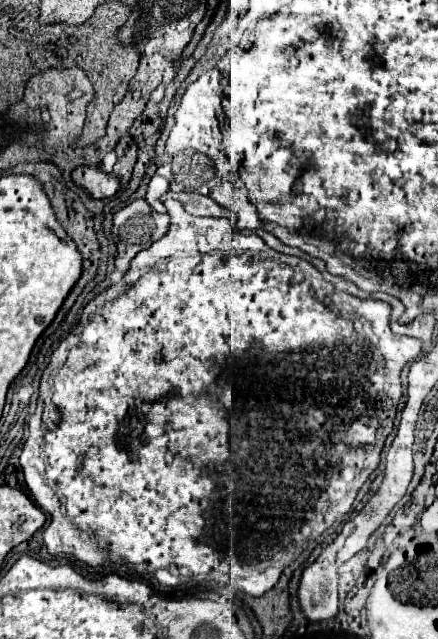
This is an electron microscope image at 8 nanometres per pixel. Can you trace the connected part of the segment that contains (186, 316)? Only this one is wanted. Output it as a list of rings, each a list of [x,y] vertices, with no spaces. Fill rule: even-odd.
[[[168,200],[164,202],[164,206],[170,216],[170,228],[164,234],[164,238],[154,242],[148,250],[142,250],[132,260],[130,270],[124,274],[124,282],[134,282],[134,284],[118,282],[106,288],[94,300],[90,300],[84,306],[76,328],[54,350],[50,358],[50,366],[44,370],[40,380],[38,406],[34,416],[31,416],[28,422],[29,438],[22,450],[20,464],[24,470],[26,486],[32,492],[36,504],[44,512],[50,512],[52,516],[52,522],[43,533],[43,540],[50,554],[72,554],[90,566],[100,566],[104,560],[112,556],[120,556],[132,564],[150,564],[152,568],[168,568],[174,576],[200,576],[200,556],[202,556],[202,576],[204,576],[204,558],[212,558],[214,574],[224,574],[224,580],[228,580],[230,584],[234,582],[234,588],[248,596],[262,596],[264,592],[276,586],[282,570],[290,562],[294,562],[310,542],[314,542],[326,528],[330,528],[336,518],[348,514],[358,490],[368,480],[368,476],[376,470],[380,462],[380,452],[384,448],[384,440],[394,428],[396,408],[402,396],[400,370],[404,368],[406,362],[414,360],[420,354],[422,342],[416,338],[392,334],[388,326],[390,306],[386,302],[360,300],[356,296],[336,292],[334,286],[326,282],[310,262],[296,256],[284,256],[268,248],[264,240],[254,234],[246,235],[234,231],[232,224],[226,218],[194,218],[194,234],[174,236],[172,222],[180,222],[180,226],[184,226],[190,214],[176,200]],[[182,368],[190,368],[190,384],[188,384],[190,388],[182,384],[188,380],[186,376],[182,380]],[[172,382],[178,382],[180,390],[172,390]],[[234,400],[236,406],[232,406],[230,422],[228,422],[225,404],[232,405]]]

